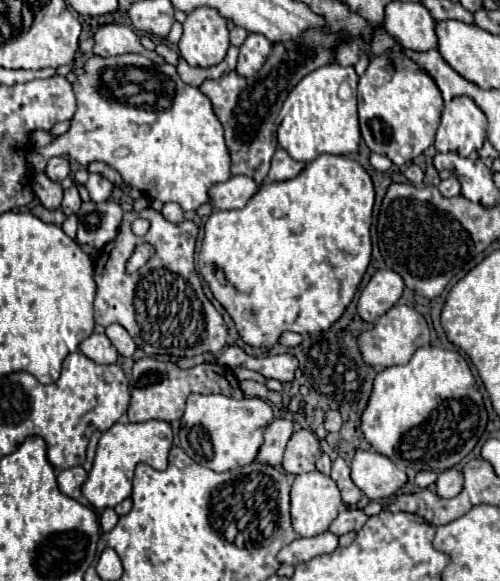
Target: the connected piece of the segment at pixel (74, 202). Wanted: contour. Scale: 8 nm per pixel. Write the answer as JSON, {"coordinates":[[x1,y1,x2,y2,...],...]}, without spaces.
{"coordinates":[[69,187,69,189,65,191,63,203,61,203,61,211,63,211,65,215,73,215,73,213,79,211,79,207,81,207,79,191,77,191,77,187]]}

